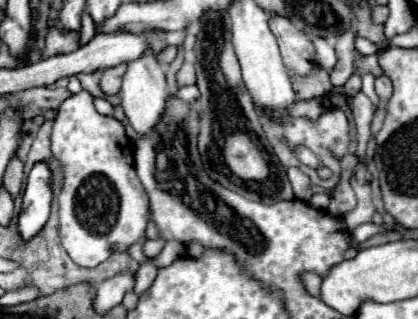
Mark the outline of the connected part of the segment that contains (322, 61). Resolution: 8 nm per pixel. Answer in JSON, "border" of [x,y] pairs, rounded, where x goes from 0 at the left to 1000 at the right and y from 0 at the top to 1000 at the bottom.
{"border":[[[751,113],[746,132],[751,132],[751,144],[756,144],[761,201],[766,201],[775,219],[789,219],[789,213],[804,201],[804,163],[799,163],[799,150],[794,150],[780,125],[766,125],[761,113]]]}

